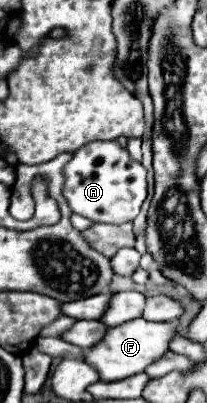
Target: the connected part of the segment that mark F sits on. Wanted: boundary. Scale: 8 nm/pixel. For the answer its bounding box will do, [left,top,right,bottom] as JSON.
[85,319,177,381]

